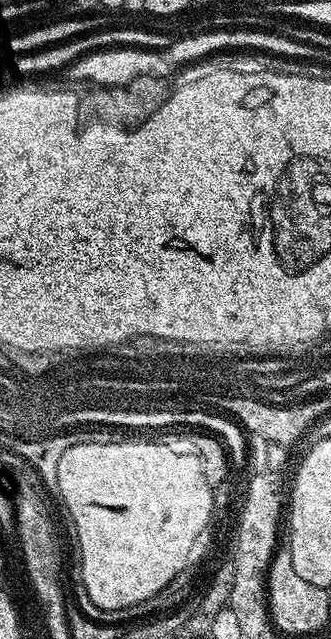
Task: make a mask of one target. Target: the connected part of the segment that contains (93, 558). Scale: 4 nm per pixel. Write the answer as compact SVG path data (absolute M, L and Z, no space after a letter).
M122 440L119 444L99 442L72 446L72 450L63 454L58 463L57 495L62 496L62 504L66 507L71 522L74 523L75 534L78 535L78 552L82 555L80 577L92 602L102 607L104 611L118 611L121 608L136 606L142 602L142 596L150 596L150 592L162 591L162 584L168 586L166 580L172 582L170 576L174 578L174 572L180 572L188 562L188 554L192 554L199 547L198 539L201 538L202 531L209 526L210 515L214 512L214 494L215 489L208 484L198 457L193 454L175 454L166 442L149 444L146 440Z

